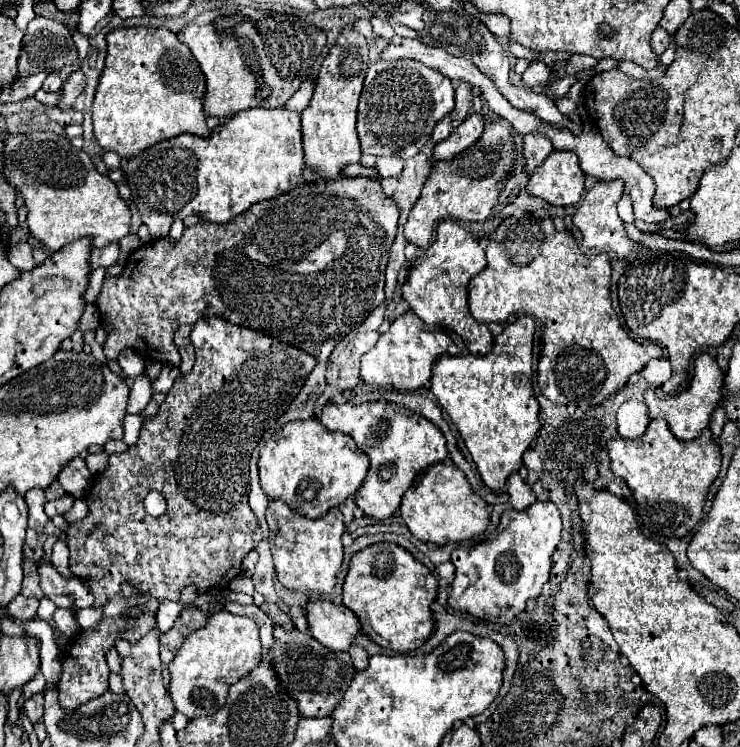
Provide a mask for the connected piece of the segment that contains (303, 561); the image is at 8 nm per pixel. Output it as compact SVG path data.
M272 500L268 510L266 510L266 520L270 526L270 548L272 548L272 556L274 556L274 568L278 574L278 580L284 588L290 590L300 590L304 594L310 596L326 596L334 590L336 578L340 574L342 568L342 542L340 536L344 534L344 522L342 522L342 512L338 508L332 508L326 516L310 520L300 516L298 512L294 512L292 508L288 508L284 502L280 500Z

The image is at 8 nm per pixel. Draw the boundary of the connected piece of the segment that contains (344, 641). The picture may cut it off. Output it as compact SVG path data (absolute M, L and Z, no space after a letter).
M310 598L306 610L310 634L330 650L348 652L360 634L360 620L356 614L342 604L338 606L322 598Z

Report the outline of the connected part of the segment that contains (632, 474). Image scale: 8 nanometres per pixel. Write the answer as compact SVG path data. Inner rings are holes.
M656 418L636 440L612 438L608 454L612 472L624 478L634 494L642 532L648 538L684 538L702 520L708 488L720 472L720 450L708 428L696 440L682 442L674 438L664 420Z

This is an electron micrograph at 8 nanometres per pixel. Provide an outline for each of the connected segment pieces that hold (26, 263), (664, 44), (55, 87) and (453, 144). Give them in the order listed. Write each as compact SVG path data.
M20 244L18 248L14 248L10 252L10 260L12 260L12 266L16 266L18 270L30 270L30 268L34 268L30 244Z
M656 28L656 54L660 56L668 46L670 46L670 42L672 42L672 36L664 30L664 28Z
M50 72L50 74L46 76L42 88L44 88L46 92L58 92L58 90L62 88L62 78L60 78L60 74L58 74L58 72Z
M470 114L446 140L436 144L434 160L454 158L456 154L460 154L462 150L472 146L476 142L476 138L480 138L482 132L484 132L484 122L482 122L480 114Z

